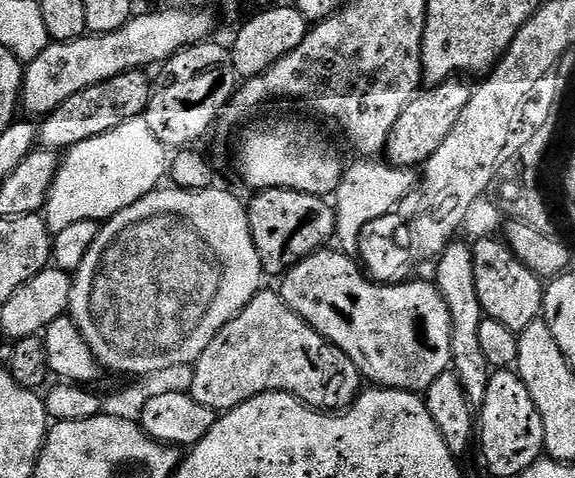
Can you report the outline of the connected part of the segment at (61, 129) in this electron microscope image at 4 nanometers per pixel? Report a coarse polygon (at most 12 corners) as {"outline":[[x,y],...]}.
{"outline":[[124,72],[67,98],[39,124],[68,150],[144,116],[151,80]]}

